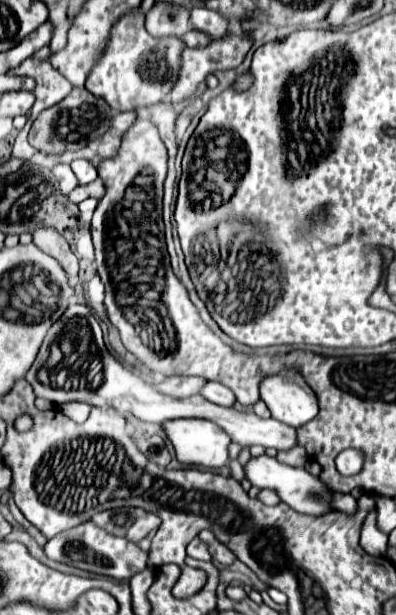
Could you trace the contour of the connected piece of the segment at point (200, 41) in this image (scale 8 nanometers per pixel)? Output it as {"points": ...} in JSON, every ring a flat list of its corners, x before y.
{"points":[[188,31,184,33,184,37,180,37,184,41,186,47,196,47,196,45,208,45,208,35,200,33,200,31]]}

